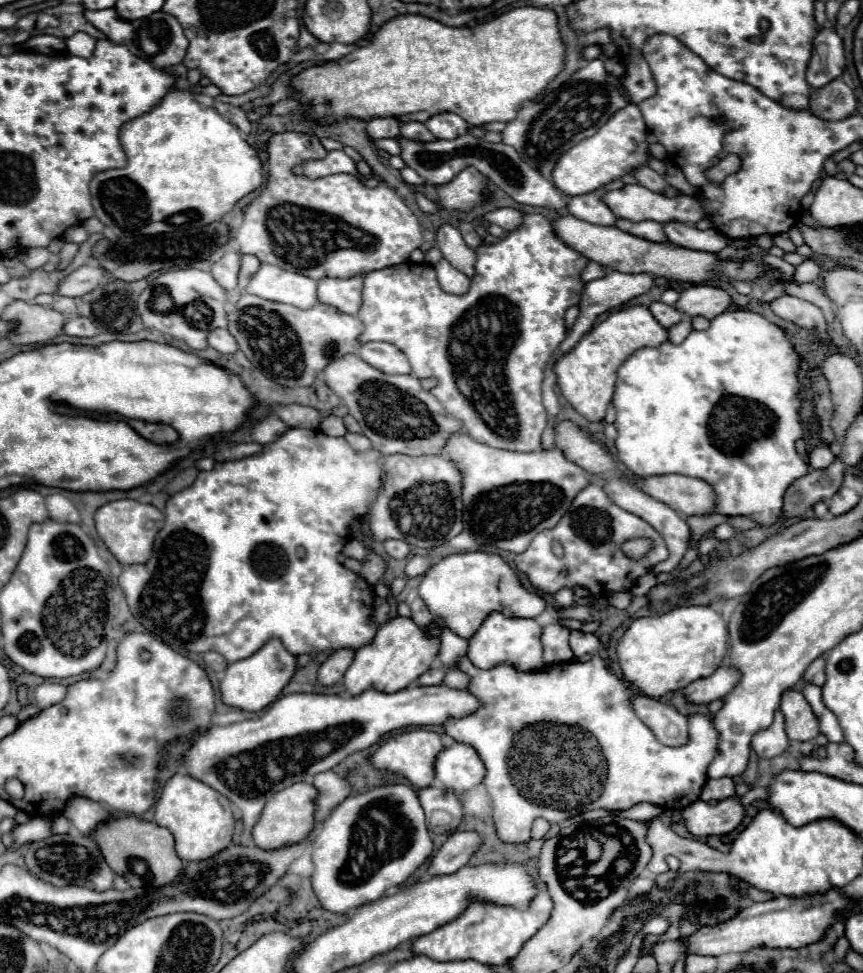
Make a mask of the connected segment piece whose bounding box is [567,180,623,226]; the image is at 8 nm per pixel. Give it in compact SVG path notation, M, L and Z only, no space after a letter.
M615 180L607 186L603 186L597 192L589 192L589 194L583 194L583 196L573 196L567 210L569 210L569 214L573 214L579 220L599 224L599 226L613 226L615 224L615 214L603 202L603 194L607 190L619 189L621 186L623 186L623 182Z

